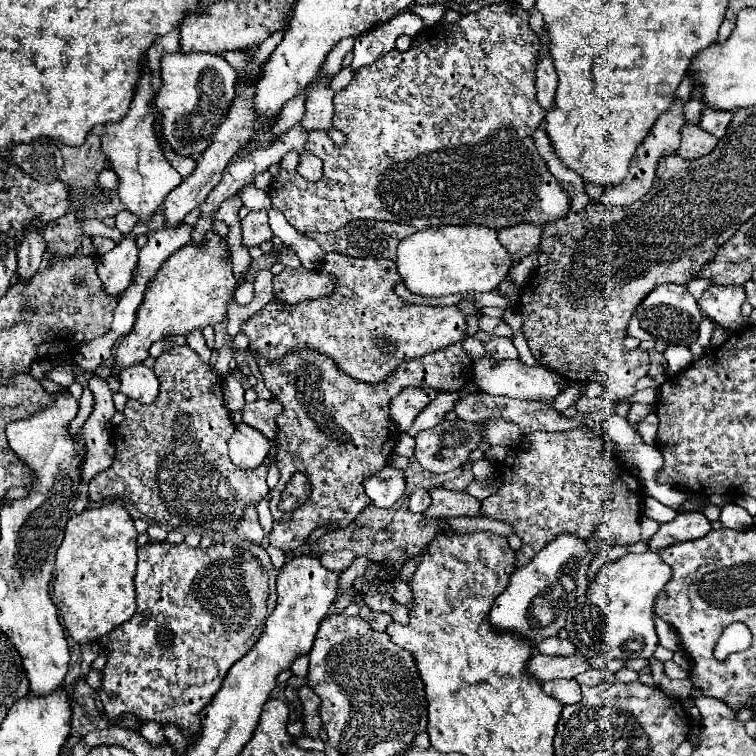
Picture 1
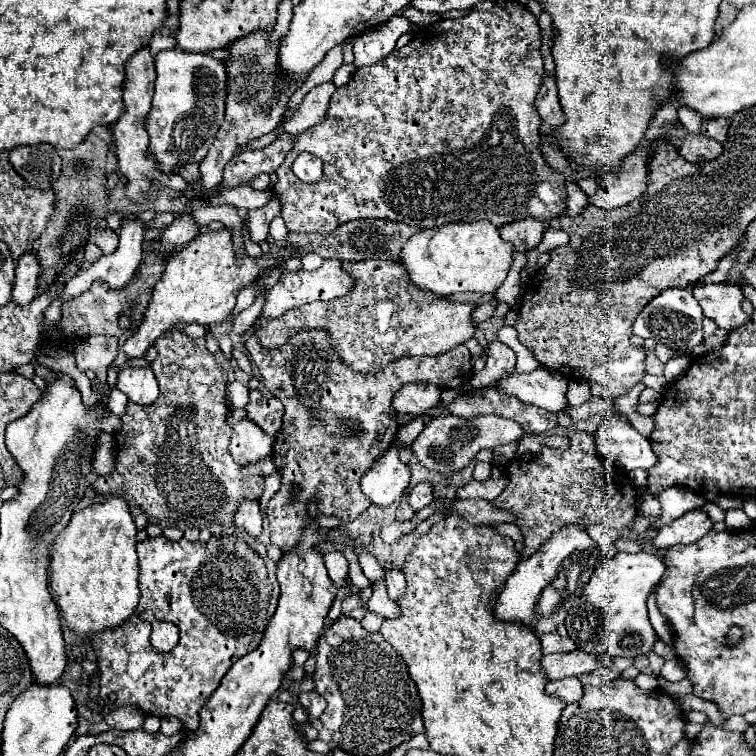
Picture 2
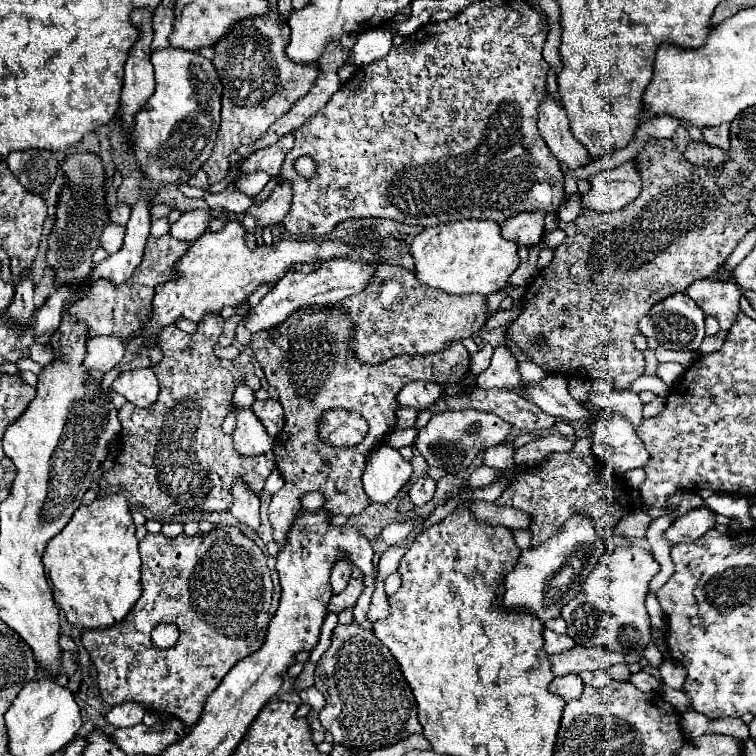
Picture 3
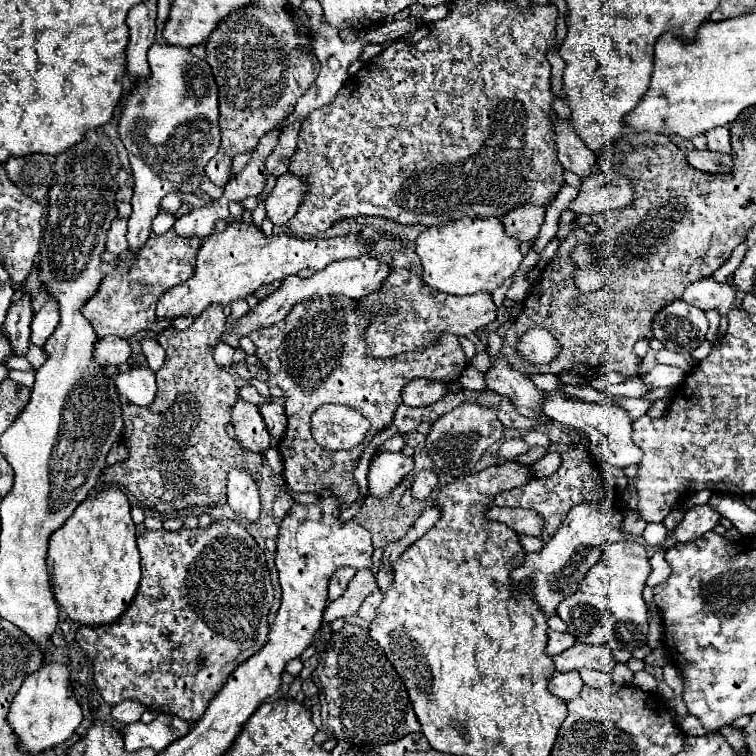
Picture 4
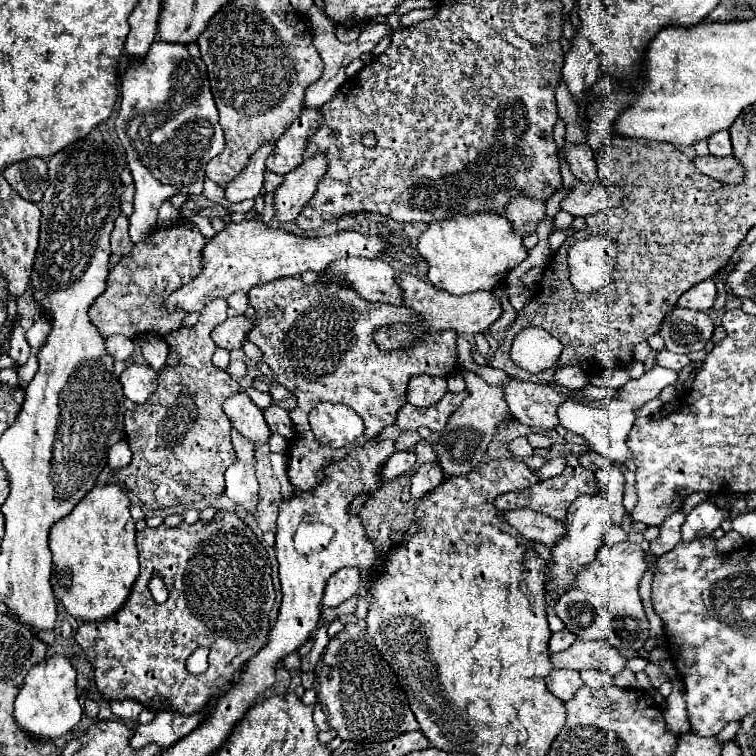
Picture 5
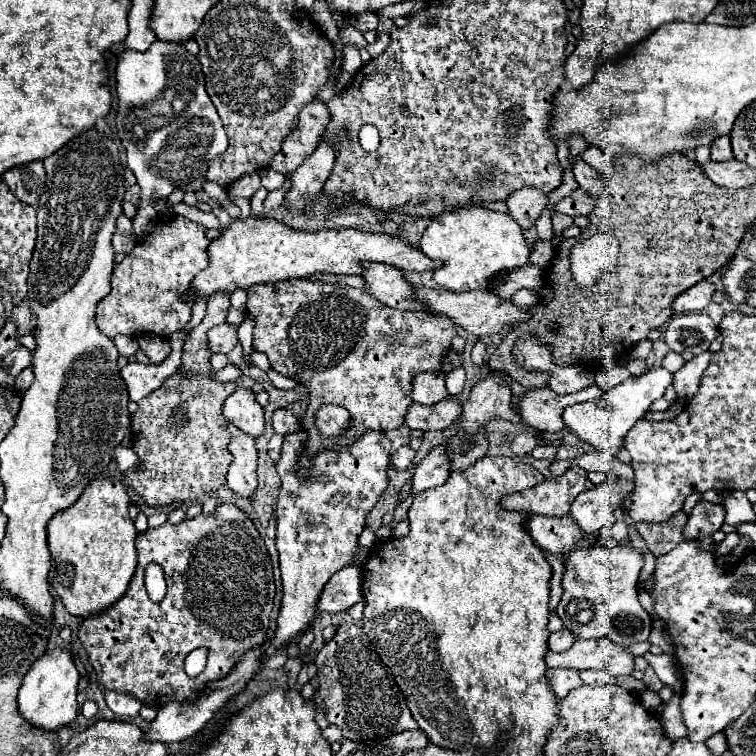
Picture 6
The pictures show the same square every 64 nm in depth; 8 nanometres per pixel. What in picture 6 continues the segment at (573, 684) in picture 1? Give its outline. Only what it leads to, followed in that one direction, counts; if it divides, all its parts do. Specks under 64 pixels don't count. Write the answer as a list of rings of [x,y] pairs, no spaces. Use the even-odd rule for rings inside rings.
[[[548,668],[546,676],[548,676],[548,682],[550,682],[550,686],[552,686],[552,690],[556,692],[558,698],[564,698],[572,688],[580,686],[578,670],[570,670],[570,668]]]

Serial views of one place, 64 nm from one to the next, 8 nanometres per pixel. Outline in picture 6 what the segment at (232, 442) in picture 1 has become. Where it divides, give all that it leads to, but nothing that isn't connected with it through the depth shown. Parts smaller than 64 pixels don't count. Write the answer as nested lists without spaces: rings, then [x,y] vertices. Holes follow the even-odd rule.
[[[238,386],[224,402],[222,414],[228,422],[238,426],[242,432],[258,438],[264,432],[264,410],[256,402],[256,394],[248,388]]]

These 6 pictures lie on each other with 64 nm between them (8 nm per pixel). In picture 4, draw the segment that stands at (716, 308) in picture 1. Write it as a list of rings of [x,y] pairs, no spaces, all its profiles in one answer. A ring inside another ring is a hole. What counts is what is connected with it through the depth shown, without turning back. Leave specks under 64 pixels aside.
[[[708,278],[708,280],[700,280],[696,284],[690,284],[684,294],[682,294],[684,302],[700,308],[700,310],[712,310],[712,308],[718,308],[720,314],[722,314],[722,322],[720,322],[720,328],[718,328],[718,336],[722,336],[726,332],[726,314],[728,310],[732,308],[732,302],[736,298],[736,288],[734,284],[730,282],[716,282],[714,278]]]

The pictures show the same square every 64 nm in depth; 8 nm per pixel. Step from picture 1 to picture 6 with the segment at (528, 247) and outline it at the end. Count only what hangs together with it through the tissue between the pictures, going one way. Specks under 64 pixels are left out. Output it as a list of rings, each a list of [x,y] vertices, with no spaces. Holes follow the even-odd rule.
[[[522,188],[522,190],[512,192],[506,198],[506,204],[508,204],[510,216],[518,224],[522,224],[522,228],[526,230],[526,228],[530,228],[536,222],[536,218],[546,208],[548,196],[544,192],[540,192],[538,188]]]

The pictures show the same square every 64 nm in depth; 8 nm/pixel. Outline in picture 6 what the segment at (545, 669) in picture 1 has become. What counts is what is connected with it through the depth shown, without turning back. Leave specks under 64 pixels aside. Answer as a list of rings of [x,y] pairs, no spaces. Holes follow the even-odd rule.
[[[578,638],[566,652],[546,652],[548,668],[574,668],[574,670],[606,670],[612,676],[632,674],[634,654],[628,648],[614,644],[608,638]]]

